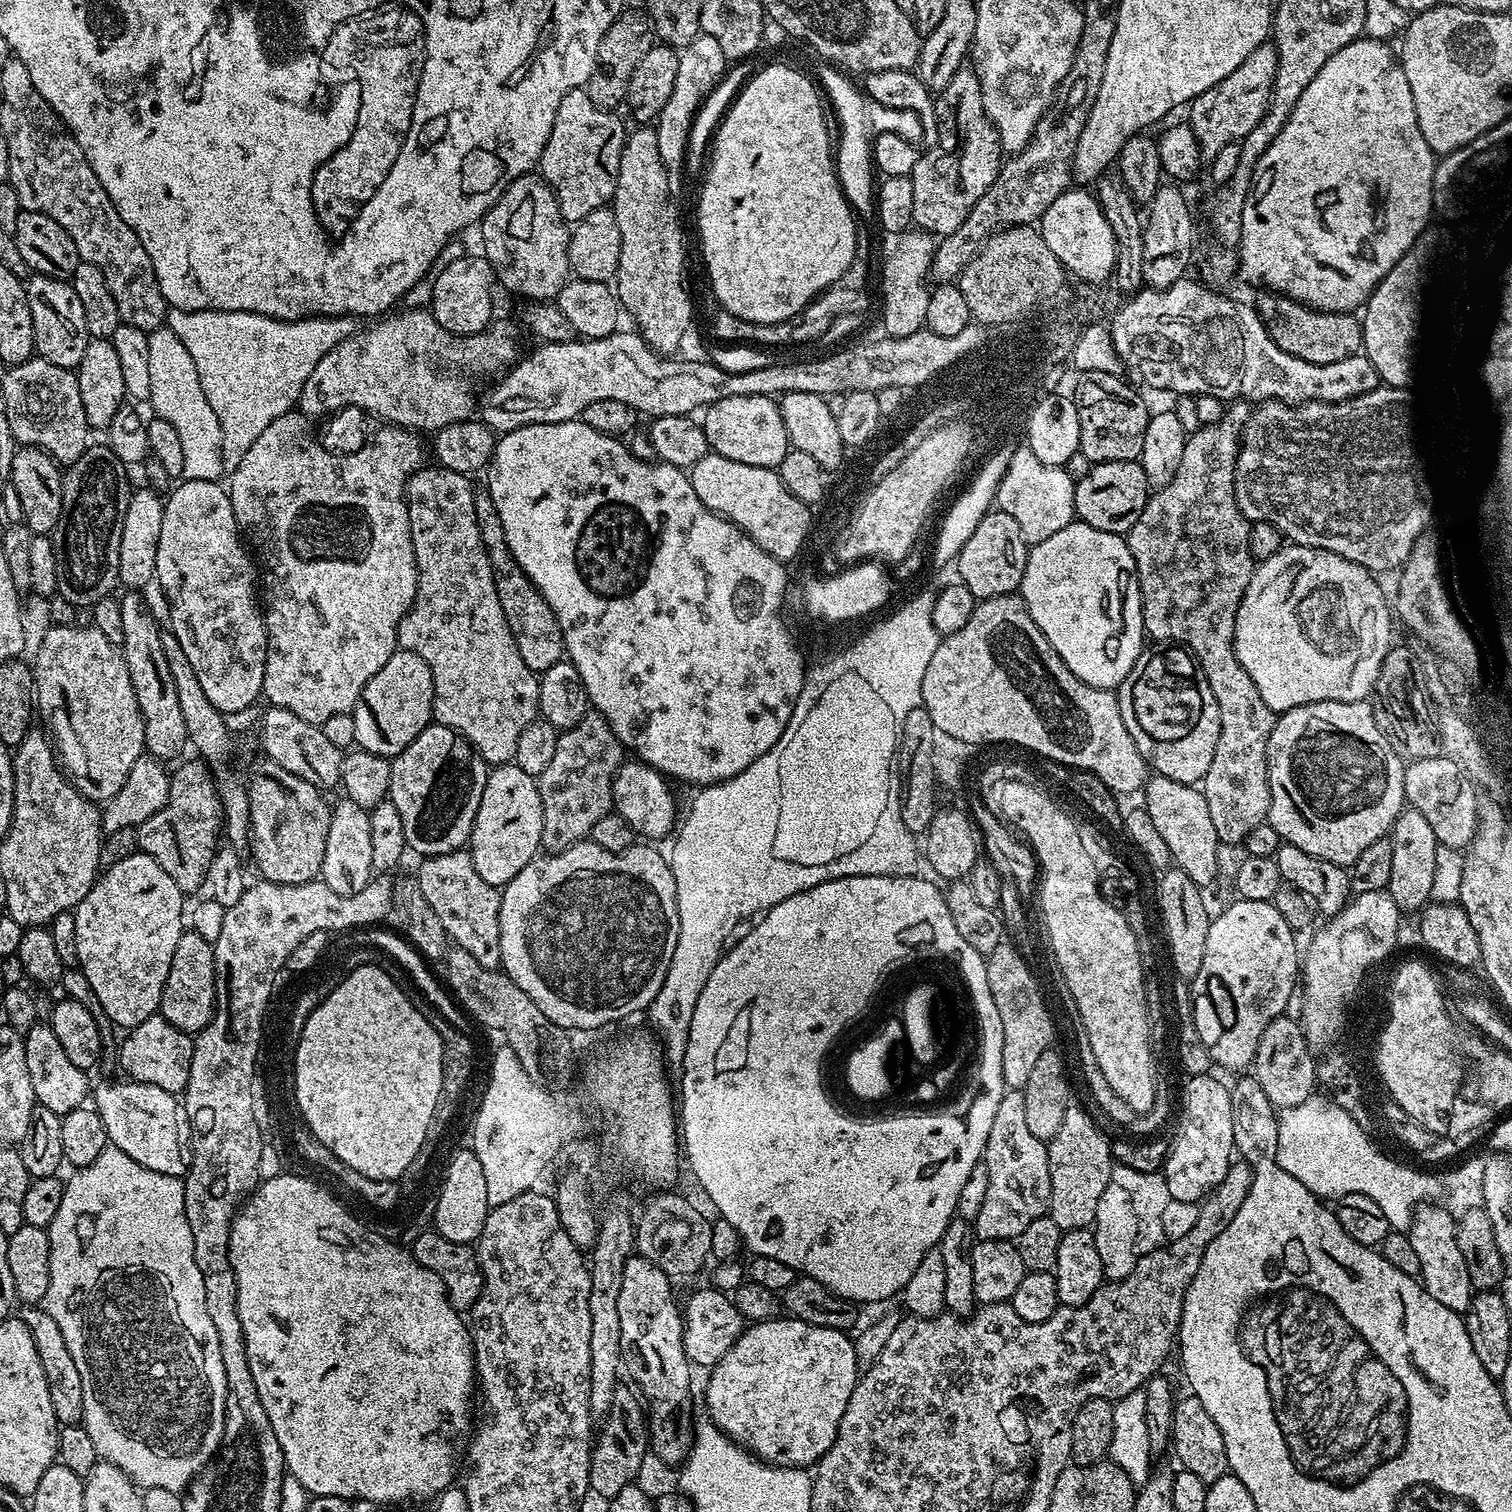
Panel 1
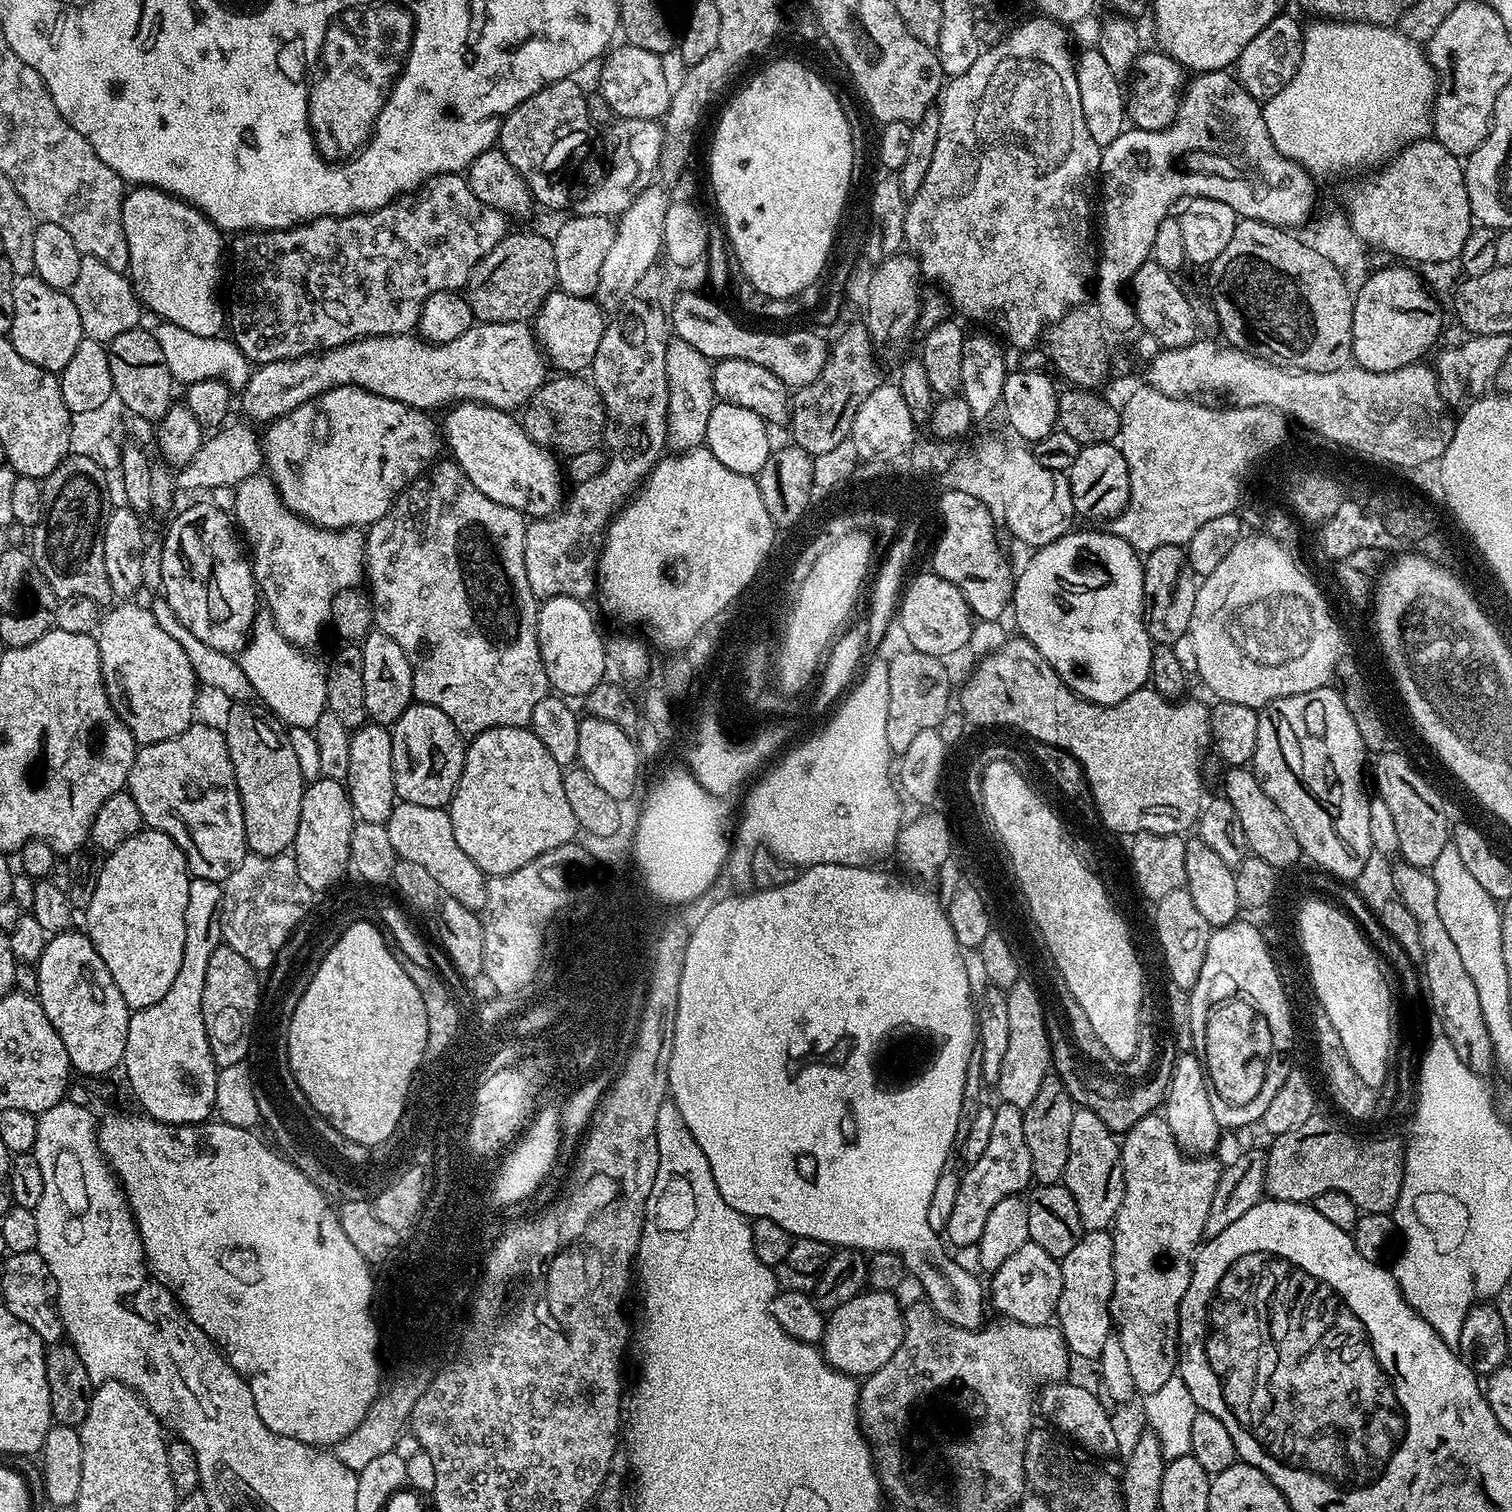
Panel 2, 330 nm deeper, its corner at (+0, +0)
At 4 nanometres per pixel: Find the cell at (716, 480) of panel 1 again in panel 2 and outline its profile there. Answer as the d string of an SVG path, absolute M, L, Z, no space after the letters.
M706 446L661 459L651 474L646 477L636 495L613 516L611 524L608 525L608 531L604 533L604 547L600 550L598 565L598 572L602 577L598 584L598 601L600 600L601 606L614 619L621 620L624 624L637 624L644 631L643 639L653 649L660 648L661 653L668 654L672 647L691 640L700 625L705 624L705 621L714 616L716 612L720 612L720 608L724 608L724 604L728 604L728 600L732 600L732 597L740 592L740 588L747 584L748 578L755 572L773 536L773 530L769 528L768 516L764 513L764 505L759 483L751 476L743 476L734 470L726 470L726 466L722 466L722 462L718 462L718 458L714 458L714 454Z

